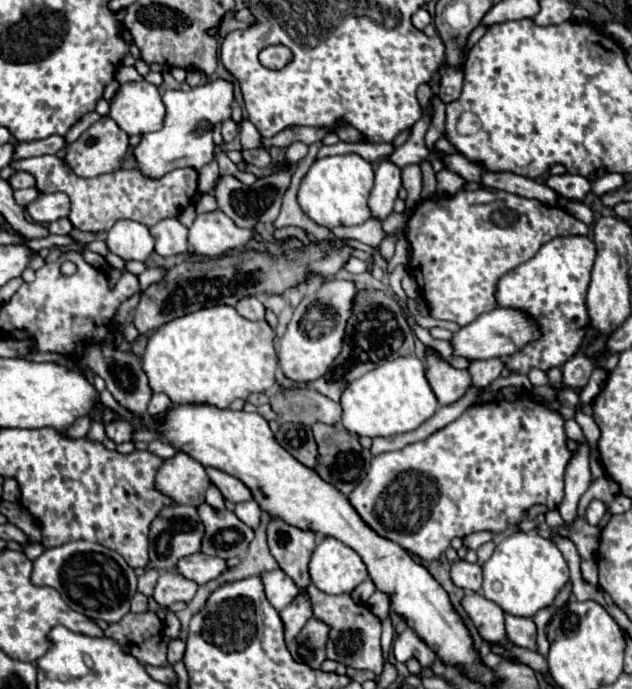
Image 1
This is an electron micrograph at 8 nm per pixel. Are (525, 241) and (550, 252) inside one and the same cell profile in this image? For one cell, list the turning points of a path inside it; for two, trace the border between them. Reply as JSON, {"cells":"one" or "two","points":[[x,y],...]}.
{"cells":"two","points":[[497,288],[498,282],[504,274],[511,272],[520,264],[533,258],[546,242],[559,237],[590,236]]}

